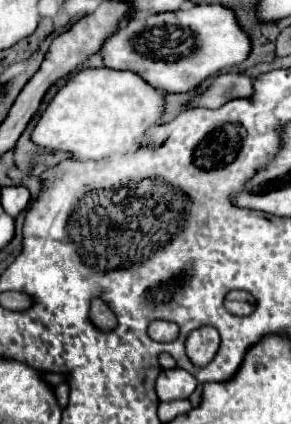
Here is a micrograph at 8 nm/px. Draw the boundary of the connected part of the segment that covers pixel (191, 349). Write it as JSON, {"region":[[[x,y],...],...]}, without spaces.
{"region":[[[201,327],[201,329],[195,329],[189,337],[187,337],[187,355],[189,359],[197,365],[197,367],[203,367],[207,365],[217,349],[219,349],[219,333],[213,329],[213,327]]]}

